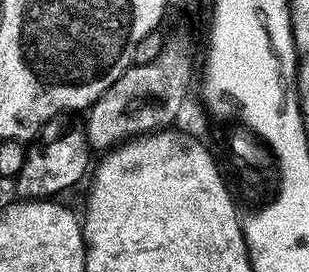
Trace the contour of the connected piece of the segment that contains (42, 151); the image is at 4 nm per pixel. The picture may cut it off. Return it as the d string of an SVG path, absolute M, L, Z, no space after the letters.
M67 114L57 115L55 119L45 123L40 134L31 140L29 147L32 148L24 159L20 180L16 183L16 191L20 194L17 196L21 200L60 197L63 191L70 190L84 174L89 174L88 128L83 118L69 117Z

